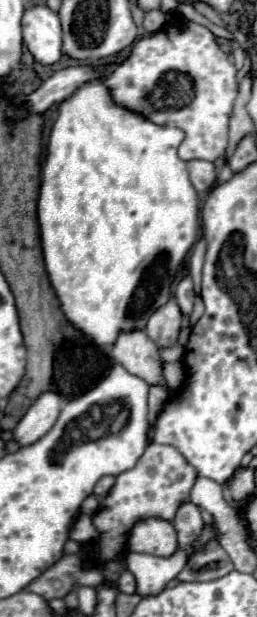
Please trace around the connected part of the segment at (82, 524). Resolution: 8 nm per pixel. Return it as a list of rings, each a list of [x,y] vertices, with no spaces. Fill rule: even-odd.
[[[80,514],[73,523],[70,538],[80,544],[88,544],[92,540],[98,540],[98,532],[93,525],[92,517]]]

